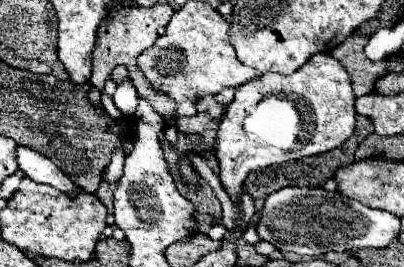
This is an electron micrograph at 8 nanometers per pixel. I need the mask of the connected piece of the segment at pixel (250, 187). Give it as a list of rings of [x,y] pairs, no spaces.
[[[357,115],[357,129],[355,133],[341,145],[341,153],[333,153],[327,151],[325,155],[315,155],[315,157],[307,157],[307,159],[299,159],[299,161],[291,161],[291,163],[283,163],[283,165],[275,165],[275,167],[267,167],[267,169],[259,169],[259,171],[251,171],[251,175],[247,175],[245,179],[245,189],[251,193],[253,201],[255,201],[255,209],[261,211],[263,203],[267,199],[267,195],[279,191],[281,187],[291,187],[291,185],[301,185],[301,187],[323,187],[325,181],[333,179],[335,171],[339,167],[347,167],[353,163],[353,153],[357,149],[357,145],[373,133],[373,123],[369,117],[365,115]]]

